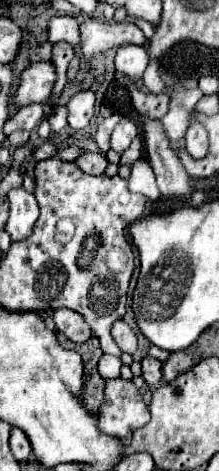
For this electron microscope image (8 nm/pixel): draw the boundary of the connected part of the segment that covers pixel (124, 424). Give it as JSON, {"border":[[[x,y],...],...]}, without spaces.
{"border":[[[124,378],[106,380],[106,394],[100,406],[100,430],[104,434],[126,438],[148,424],[148,420],[148,404],[134,382]]]}

